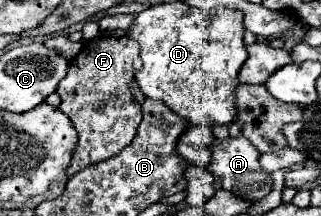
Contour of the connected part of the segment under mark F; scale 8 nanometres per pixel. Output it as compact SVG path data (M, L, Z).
M101 35L87 41L77 59L69 63L67 75L57 87L57 95L61 97L59 109L69 119L75 119L75 129L79 135L77 147L71 155L71 165L65 171L67 177L73 177L85 167L111 159L121 151L121 147L131 143L141 123L141 103L145 101L145 95L135 81L135 73L139 69L141 57L137 43L129 37L111 35Z

